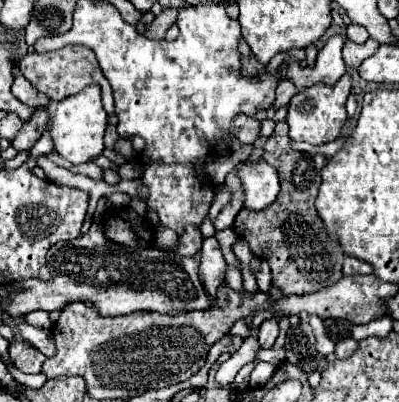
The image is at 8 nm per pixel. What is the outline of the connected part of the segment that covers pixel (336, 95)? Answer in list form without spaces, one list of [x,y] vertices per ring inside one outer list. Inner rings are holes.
[[[344,75],[336,85],[326,85],[326,83],[316,83],[312,87],[306,87],[304,91],[296,93],[288,105],[288,125],[290,125],[290,139],[292,141],[306,141],[312,145],[324,145],[328,141],[334,141],[348,115],[346,115],[346,99],[350,95],[350,77]]]

